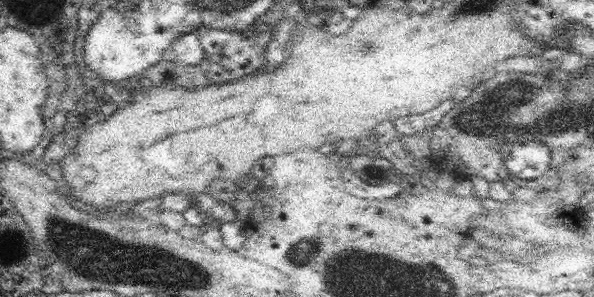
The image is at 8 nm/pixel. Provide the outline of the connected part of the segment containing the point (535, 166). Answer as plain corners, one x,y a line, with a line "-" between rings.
509,142
500,147
508,172
518,178
544,174
551,167
549,146
541,142

